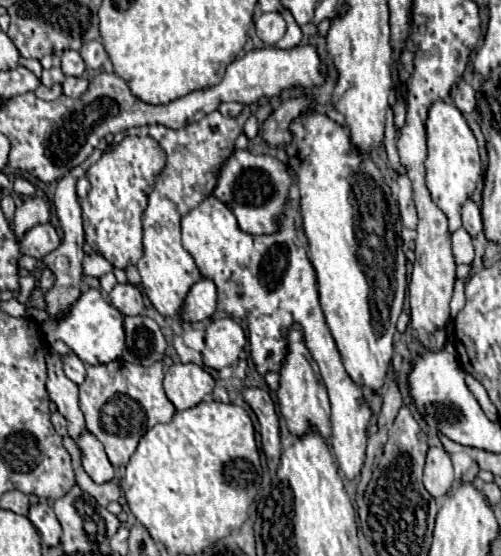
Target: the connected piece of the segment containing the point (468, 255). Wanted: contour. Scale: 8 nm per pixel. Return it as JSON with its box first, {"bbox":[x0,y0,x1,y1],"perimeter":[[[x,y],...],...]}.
{"bbox":[452,228,474,264],"perimeter":[[[458,228],[452,234],[452,251],[456,264],[472,264],[474,260],[474,246],[472,238],[464,228]]]}

